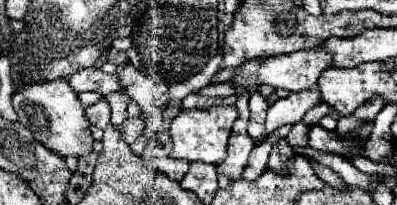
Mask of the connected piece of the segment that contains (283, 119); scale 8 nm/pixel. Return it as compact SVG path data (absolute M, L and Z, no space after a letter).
M312 88L308 92L292 92L284 100L280 98L278 102L274 102L268 108L268 116L266 116L266 124L264 124L266 134L272 134L282 126L298 124L302 120L304 112L308 112L318 102L322 102L318 88Z

